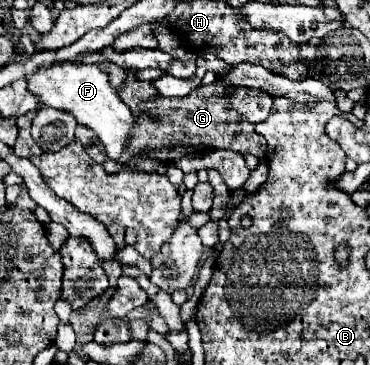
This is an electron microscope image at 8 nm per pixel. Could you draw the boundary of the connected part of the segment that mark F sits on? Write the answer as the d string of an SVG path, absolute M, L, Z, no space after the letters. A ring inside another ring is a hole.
M59 62L47 70L39 70L27 76L27 84L29 90L43 100L45 106L69 112L71 116L75 116L77 124L91 128L105 146L105 152L111 160L121 158L123 150L129 146L131 130L135 126L135 116L127 108L127 104L119 98L119 94L113 92L113 88L109 86L109 78L99 64Z

